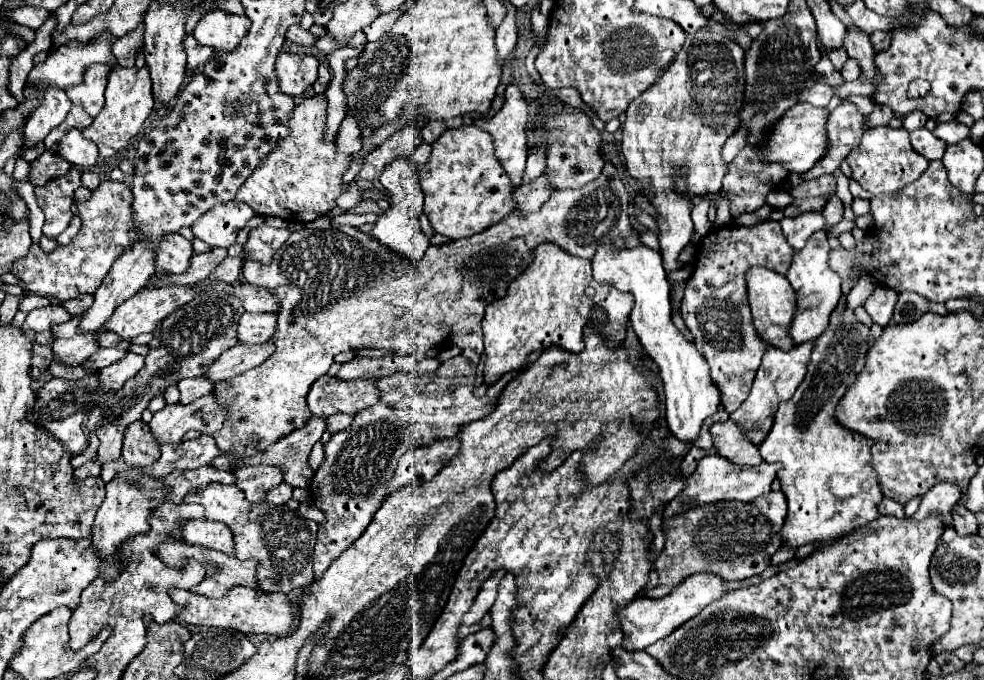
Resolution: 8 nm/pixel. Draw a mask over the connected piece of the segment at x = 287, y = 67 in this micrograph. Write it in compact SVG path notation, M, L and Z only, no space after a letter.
M281 52L277 58L277 78L285 94L301 96L317 80L317 58L309 54Z

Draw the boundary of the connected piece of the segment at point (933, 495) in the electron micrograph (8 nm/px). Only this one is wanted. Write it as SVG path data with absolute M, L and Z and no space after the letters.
M939 482L935 484L921 500L919 510L911 516L911 520L923 520L927 518L931 512L937 512L939 518L943 520L945 526L951 524L951 508L957 504L959 500L959 488L951 486L947 482Z

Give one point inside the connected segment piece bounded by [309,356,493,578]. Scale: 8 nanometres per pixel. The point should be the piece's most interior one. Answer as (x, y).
(414, 409)

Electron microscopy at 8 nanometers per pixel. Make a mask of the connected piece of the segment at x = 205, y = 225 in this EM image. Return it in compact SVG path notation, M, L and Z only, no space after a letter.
M227 202L223 206L213 206L203 214L193 226L193 236L207 242L211 248L229 248L239 230L253 218L253 210L241 202Z

